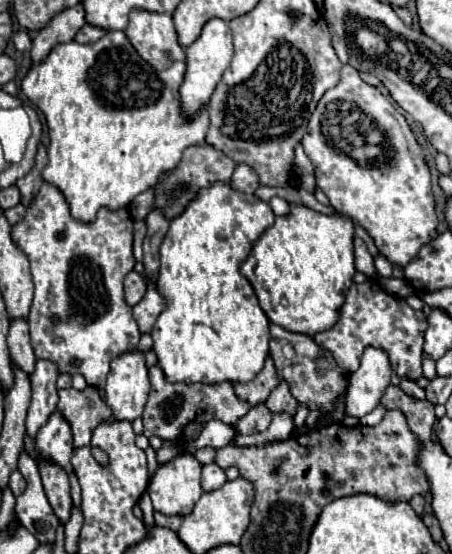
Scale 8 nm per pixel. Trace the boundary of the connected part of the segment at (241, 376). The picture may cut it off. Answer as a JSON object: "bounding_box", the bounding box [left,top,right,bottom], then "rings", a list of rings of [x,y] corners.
{"bounding_box":[152,182,274,382],"rings":[[[214,182],[212,186],[198,190],[186,210],[170,220],[170,230],[160,246],[158,270],[158,288],[166,298],[166,310],[152,328],[158,366],[170,382],[250,382],[262,370],[268,356],[270,320],[260,308],[250,280],[240,274],[240,266],[250,254],[250,244],[270,224],[274,224],[274,212],[268,202],[260,200],[256,194],[234,190],[230,182]]]}

